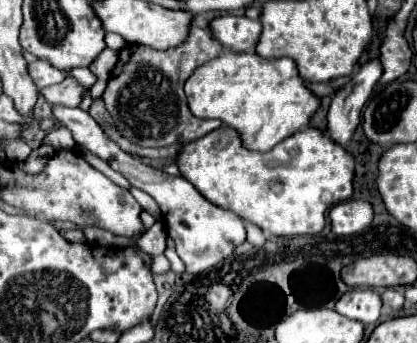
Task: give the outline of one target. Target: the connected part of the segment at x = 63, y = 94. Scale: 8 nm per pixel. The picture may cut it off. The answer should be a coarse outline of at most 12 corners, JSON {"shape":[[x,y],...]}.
{"shape":[[67,75],[39,91],[49,103],[79,105],[85,89]]}

